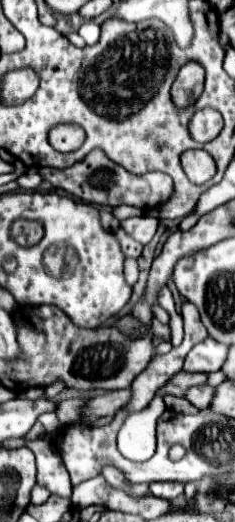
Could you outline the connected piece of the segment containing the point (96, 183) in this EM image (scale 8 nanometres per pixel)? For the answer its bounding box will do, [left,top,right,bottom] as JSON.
[39,149,173,211]

